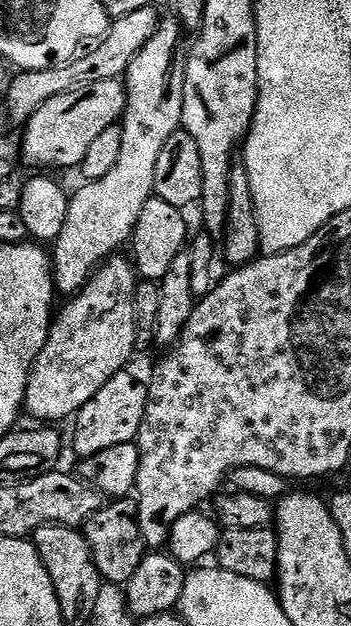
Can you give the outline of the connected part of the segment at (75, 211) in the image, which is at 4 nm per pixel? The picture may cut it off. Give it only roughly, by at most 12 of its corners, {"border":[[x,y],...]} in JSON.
{"border":[[180,23],[125,75],[117,165],[70,195],[51,265],[60,295],[132,241],[181,128]]}

